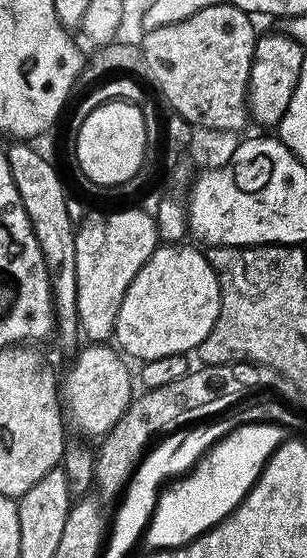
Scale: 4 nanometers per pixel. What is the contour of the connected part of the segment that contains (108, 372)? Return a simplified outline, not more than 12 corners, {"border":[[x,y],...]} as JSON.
{"border":[[90,344],[61,377],[67,421],[104,437],[134,396],[117,349]]}

